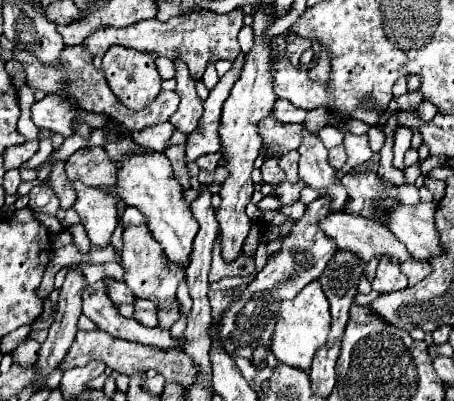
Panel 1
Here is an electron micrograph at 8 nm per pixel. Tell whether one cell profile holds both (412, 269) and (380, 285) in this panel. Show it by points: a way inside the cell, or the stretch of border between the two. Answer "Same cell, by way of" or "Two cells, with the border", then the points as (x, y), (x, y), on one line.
Two cells, with the border (401, 263), (401, 273), (408, 279), (409, 285)

